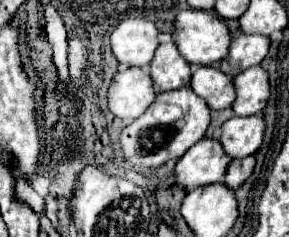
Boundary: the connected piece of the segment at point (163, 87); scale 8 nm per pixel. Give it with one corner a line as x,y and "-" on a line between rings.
173,42
161,44
155,50
151,60
151,80
159,92
177,90
189,84
191,80
191,66
189,62
175,50

